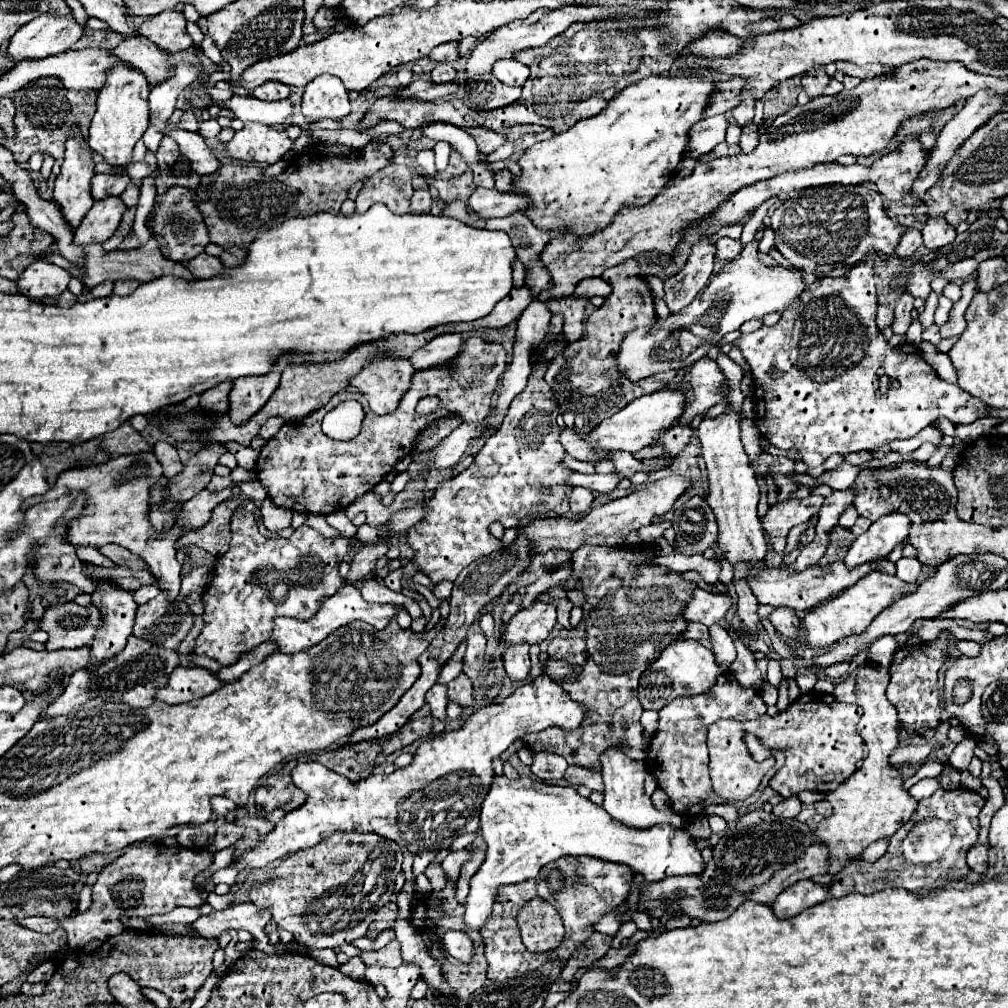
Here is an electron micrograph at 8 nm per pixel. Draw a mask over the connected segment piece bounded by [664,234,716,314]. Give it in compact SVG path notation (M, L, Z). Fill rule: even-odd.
M704 234L700 240L694 242L686 266L676 276L670 276L664 282L664 300L672 314L688 306L696 298L696 294L706 288L714 268L714 254L716 244L712 244L710 236Z

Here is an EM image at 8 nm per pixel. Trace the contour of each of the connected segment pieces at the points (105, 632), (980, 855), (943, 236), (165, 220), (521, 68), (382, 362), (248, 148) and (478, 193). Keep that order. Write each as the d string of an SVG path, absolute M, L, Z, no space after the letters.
M98 582L98 592L92 594L92 604L104 616L104 626L96 630L92 644L92 662L96 660L102 664L124 650L126 640L132 634L138 604L134 602L132 592L116 588L110 582Z
M974 844L968 850L966 860L968 860L970 870L974 870L978 874L984 874L986 868L988 868L988 846L986 844Z
M928 218L922 228L922 238L928 250L936 250L950 244L956 238L956 230L944 218Z
M172 186L164 194L156 196L154 208L148 214L150 228L152 228L154 236L156 236L156 240L160 242L160 252L164 254L164 258L174 260L174 262L188 262L188 260L196 258L198 254L204 252L206 244L210 242L204 218L200 214L200 210L196 208L196 204L192 204L190 196L194 196L190 188Z
M500 60L494 64L494 70L492 74L504 82L504 84L510 84L510 86L524 86L524 82L528 80L528 66L524 66L522 62L518 60Z
M376 356L374 362L370 360L350 382L362 394L366 394L372 412L390 414L398 408L400 398L408 392L414 372L416 370L412 368L410 360Z
M246 124L226 144L226 152L242 162L274 164L292 148L292 140L282 130L274 130L268 124Z
M474 188L474 192L468 198L466 210L478 214L480 218L500 218L508 216L512 212L524 210L528 206L528 200L522 198L520 194L512 192L498 192L498 190L488 190L488 188Z

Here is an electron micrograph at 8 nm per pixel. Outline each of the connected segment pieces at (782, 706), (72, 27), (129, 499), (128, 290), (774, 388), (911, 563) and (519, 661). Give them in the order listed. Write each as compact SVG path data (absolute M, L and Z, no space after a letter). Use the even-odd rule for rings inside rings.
M783 676L782 681L779 685L779 697L776 703L776 707L779 712L782 712L788 708L791 704L791 701L788 697L788 677Z
M42 14L12 36L8 56L14 62L48 58L70 50L82 32L84 28L78 26L72 16L60 18L56 14Z
M154 452L118 456L100 466L66 470L64 474L60 474L56 484L46 494L28 498L22 510L46 500L56 500L66 492L86 494L86 504L84 510L80 512L80 518L68 522L68 542L72 542L74 546L92 546L92 548L102 548L104 544L112 542L128 548L132 554L138 554L146 560L152 576L158 580L158 588L168 594L170 602L176 602L180 594L182 564L176 560L174 544L180 538L182 530L178 526L172 526L164 534L156 534L148 522L148 508L150 508L148 492L160 476L162 466L156 460Z
M120 280L120 282L114 284L114 294L118 294L118 296L128 296L128 294L132 294L140 284L142 284L142 282L128 282L128 280Z
M868 252L868 260L856 264L846 276L824 278L804 288L804 294L784 310L782 318L774 326L762 326L760 330L740 336L734 344L740 346L746 362L752 368L754 378L754 402L756 402L756 426L772 446L780 450L798 450L806 466L820 466L832 454L850 454L862 450L874 450L892 440L912 438L920 430L932 424L934 418L946 416L952 424L972 424L978 418L988 416L988 406L964 392L958 384L944 382L918 350L906 352L892 348L876 326L876 286L874 286L874 252ZM884 368L890 380L886 394L876 396L874 380L876 371Z
M900 558L896 562L896 576L904 582L918 582L918 576L920 576L920 570L922 570L922 564L918 562L918 558Z
M514 646L504 656L506 674L512 682L526 682L530 672L530 656L524 646Z

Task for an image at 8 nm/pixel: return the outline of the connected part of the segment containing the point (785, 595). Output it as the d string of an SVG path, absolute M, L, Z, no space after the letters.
M834 562L826 568L810 566L804 572L790 572L786 566L776 568L776 570L764 568L760 574L752 574L752 578L748 578L748 586L756 594L758 604L788 606L792 610L806 610L806 608L812 608L812 606L824 602L826 598L838 594L840 590L852 586L856 580L866 576L870 570L872 570L872 564L864 564L864 566L856 566L854 570L848 570L844 562Z

